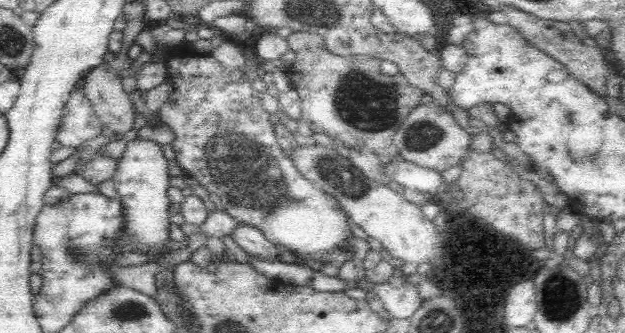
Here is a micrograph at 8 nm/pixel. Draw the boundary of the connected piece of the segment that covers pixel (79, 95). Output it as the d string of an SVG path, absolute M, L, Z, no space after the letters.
M75 87L67 99L63 110L62 120L56 134L56 141L61 146L73 146L78 148L95 138L101 132L102 124L95 115L90 100L85 97L83 89Z

